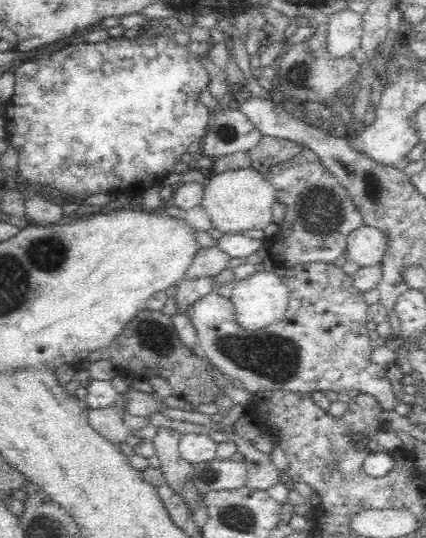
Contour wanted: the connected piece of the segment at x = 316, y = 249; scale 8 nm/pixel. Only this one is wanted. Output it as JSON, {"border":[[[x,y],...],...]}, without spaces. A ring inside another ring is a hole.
{"border":[[[303,149],[264,173],[277,188],[277,200],[285,205],[284,219],[269,243],[270,257],[276,266],[294,267],[298,263],[337,263],[346,251],[347,236],[362,224],[345,187],[330,173],[311,149]]]}

